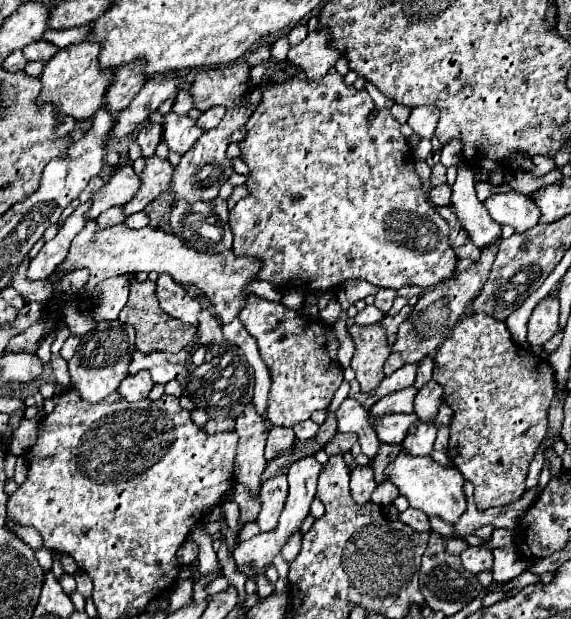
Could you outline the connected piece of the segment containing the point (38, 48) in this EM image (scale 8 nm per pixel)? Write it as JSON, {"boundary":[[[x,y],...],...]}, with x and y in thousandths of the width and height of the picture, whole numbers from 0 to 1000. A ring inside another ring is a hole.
{"boundary":[[[63,66],[56,73],[49,73],[49,79],[39,79],[46,99],[84,99],[102,79],[84,73],[81,66]]]}

